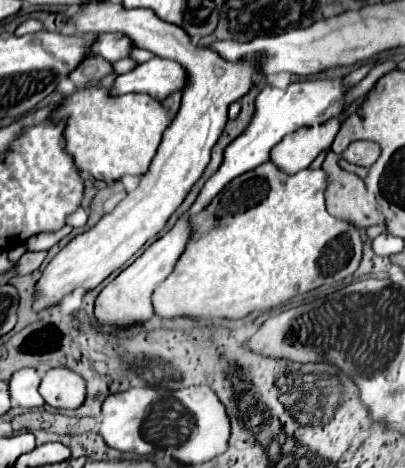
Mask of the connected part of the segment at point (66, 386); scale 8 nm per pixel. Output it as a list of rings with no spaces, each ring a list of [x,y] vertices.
[[[52,368],[46,372],[40,384],[40,394],[44,396],[46,404],[72,410],[82,406],[86,396],[86,384],[76,372],[68,368]]]

